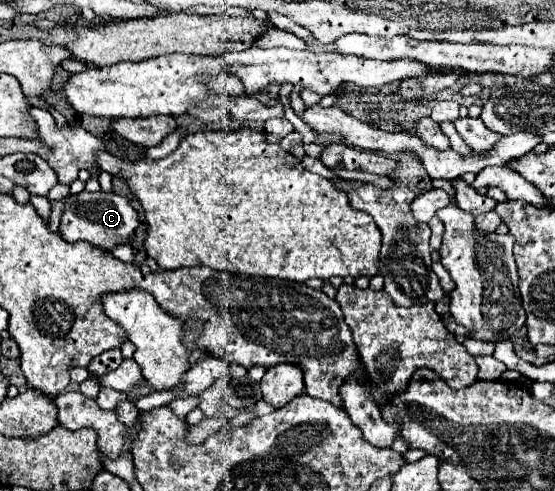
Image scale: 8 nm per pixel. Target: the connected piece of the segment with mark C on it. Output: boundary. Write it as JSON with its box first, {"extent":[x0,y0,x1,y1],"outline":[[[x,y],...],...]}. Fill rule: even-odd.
{"extent":[59,191,139,249],"outline":[[[83,191],[77,195],[71,193],[67,197],[59,231],[61,231],[61,237],[69,243],[87,241],[99,249],[113,249],[115,245],[127,243],[127,239],[131,237],[137,225],[139,225],[137,211],[131,207],[131,203],[125,197],[117,193],[105,193],[105,191],[97,191],[97,193]]]}

